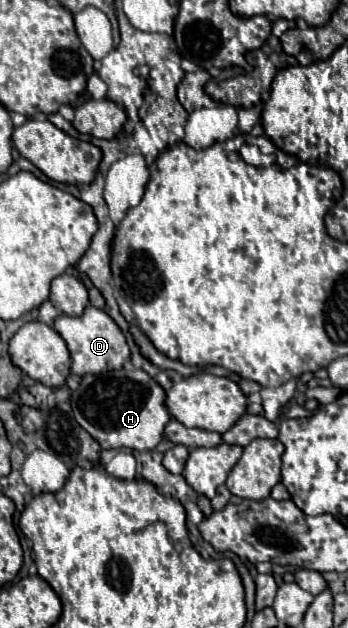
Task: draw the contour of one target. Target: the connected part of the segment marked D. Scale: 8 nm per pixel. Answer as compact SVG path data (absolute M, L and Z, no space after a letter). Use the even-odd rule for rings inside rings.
M88 305L82 315L72 317L72 315L58 315L52 323L54 331L60 333L60 337L66 341L72 367L70 373L74 375L86 375L86 373L100 373L100 371L110 371L116 367L122 367L124 361L130 359L130 349L128 343L120 331L120 327L98 307Z

